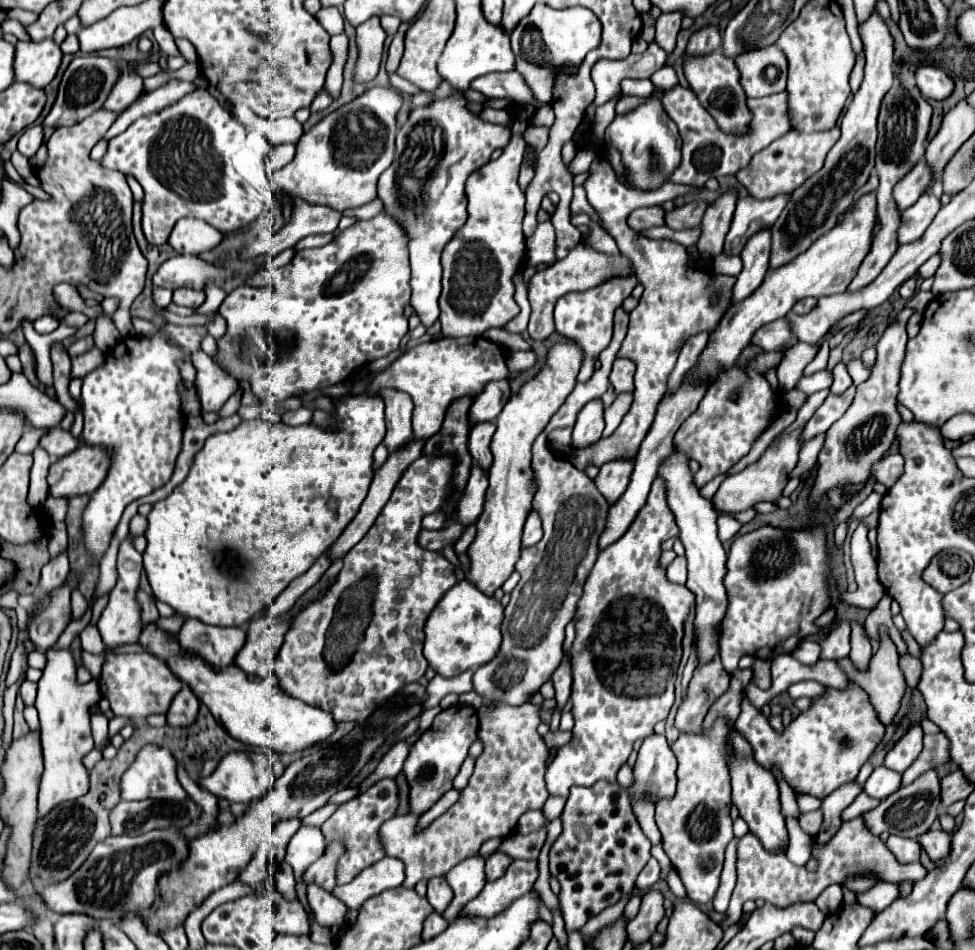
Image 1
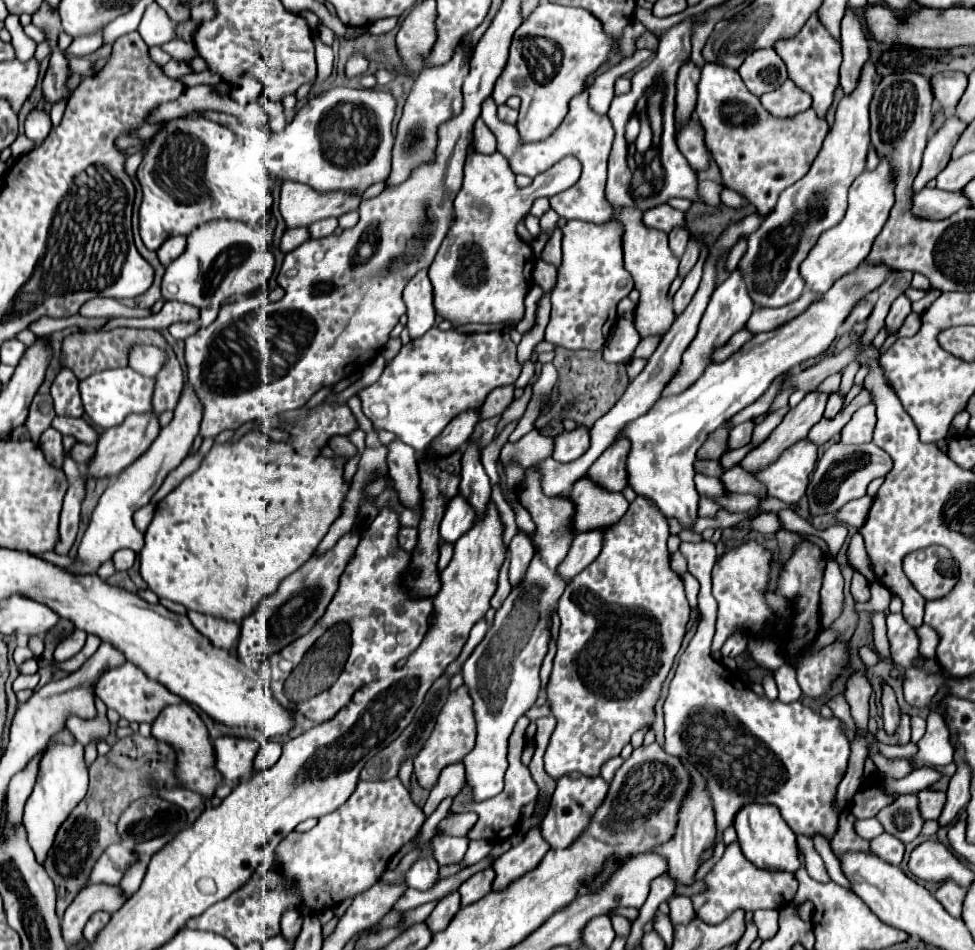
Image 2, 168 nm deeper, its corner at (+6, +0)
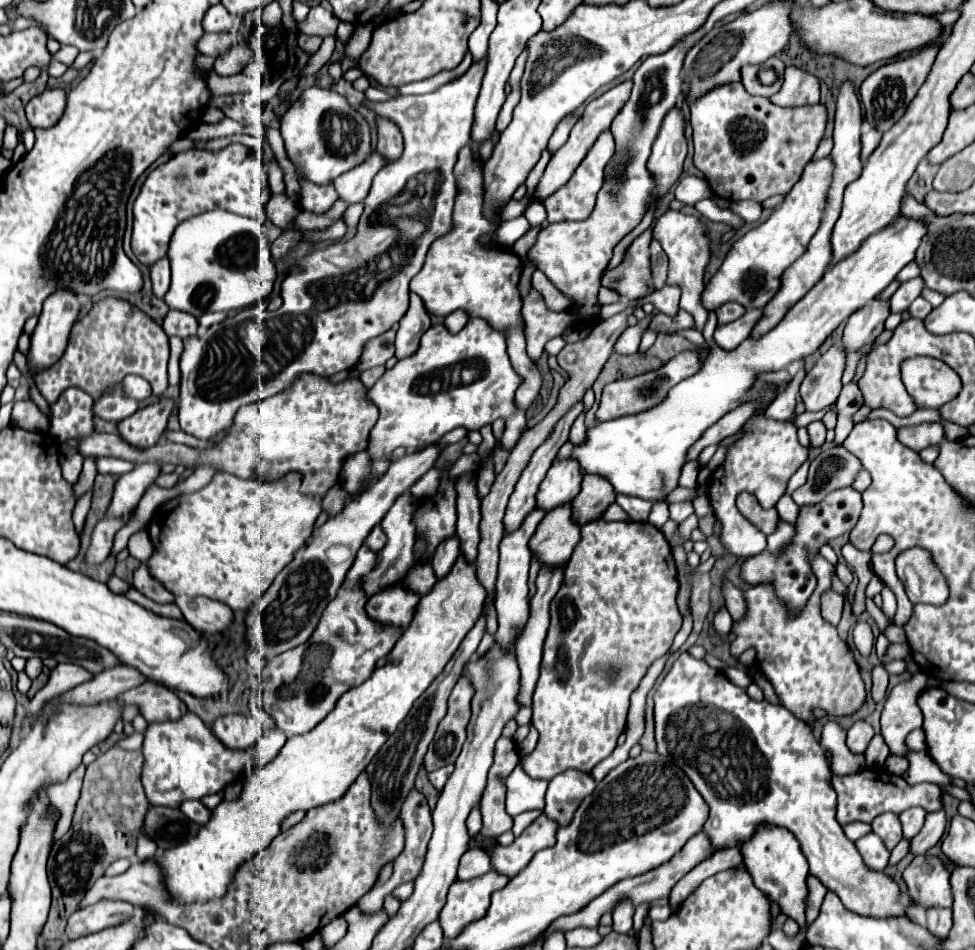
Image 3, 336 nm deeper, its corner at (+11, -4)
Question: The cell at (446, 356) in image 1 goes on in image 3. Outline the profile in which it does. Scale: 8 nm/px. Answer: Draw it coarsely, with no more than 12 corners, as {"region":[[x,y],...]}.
{"region":[[480,318],[424,332],[368,390],[372,480],[394,448],[464,426],[526,430],[504,334]]}

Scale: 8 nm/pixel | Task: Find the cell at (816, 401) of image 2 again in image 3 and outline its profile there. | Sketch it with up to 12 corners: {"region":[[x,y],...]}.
{"region":[[836,344],[806,374],[800,396],[806,412],[836,402],[844,352]]}

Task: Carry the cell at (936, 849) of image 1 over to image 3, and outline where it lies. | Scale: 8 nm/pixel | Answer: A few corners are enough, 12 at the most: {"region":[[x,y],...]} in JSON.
{"region":[[914,856],[902,878],[916,906],[952,906],[938,856]]}

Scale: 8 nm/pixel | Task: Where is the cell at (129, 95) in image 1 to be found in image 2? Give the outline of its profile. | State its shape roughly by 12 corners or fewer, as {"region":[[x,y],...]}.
{"region":[[69,58],[69,72],[91,76],[91,62]]}

